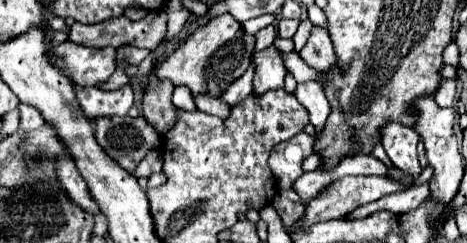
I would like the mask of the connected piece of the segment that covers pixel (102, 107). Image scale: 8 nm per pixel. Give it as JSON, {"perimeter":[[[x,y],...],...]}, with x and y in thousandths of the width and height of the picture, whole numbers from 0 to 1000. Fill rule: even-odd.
{"perimeter":[[[278,350],[248,374],[223,374],[214,358],[158,358],[158,374],[180,481],[193,498],[206,498],[214,473],[270,473],[287,432]]]}

